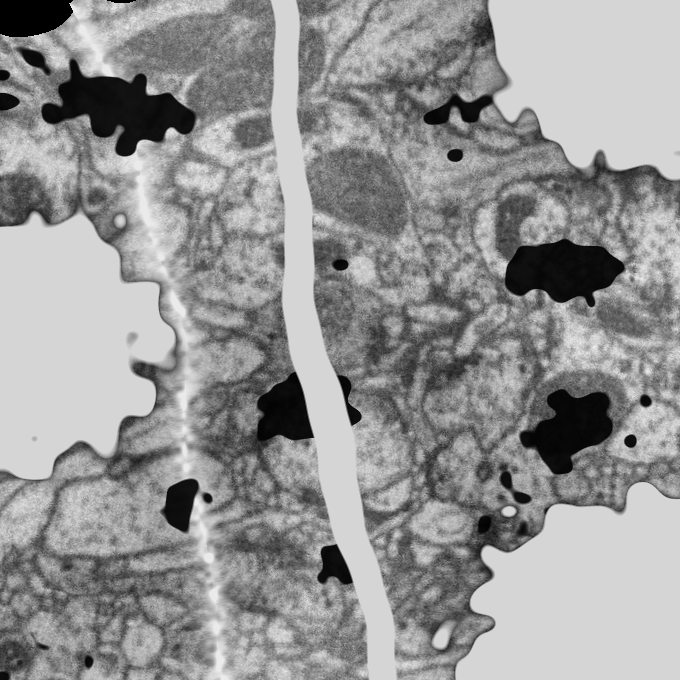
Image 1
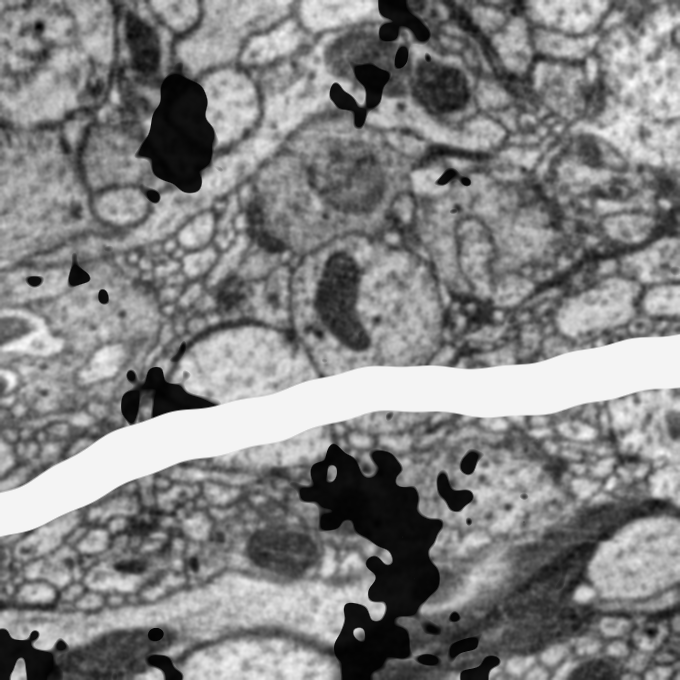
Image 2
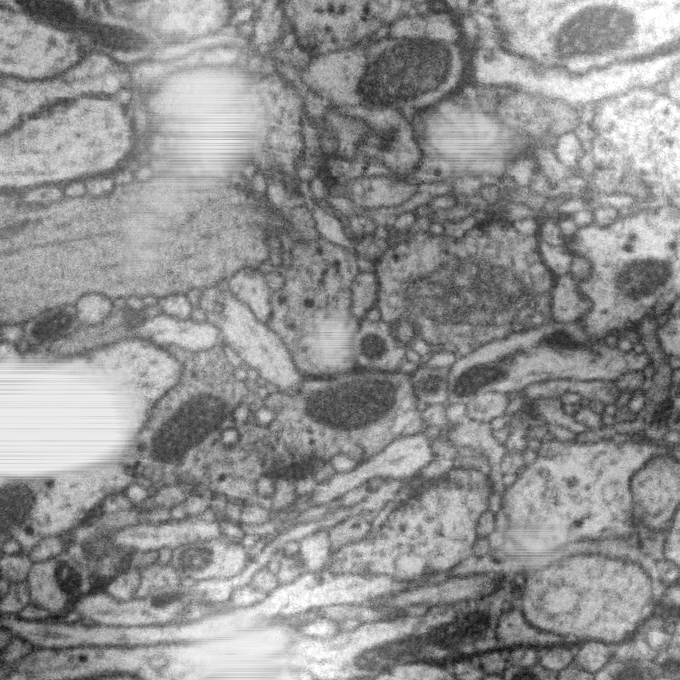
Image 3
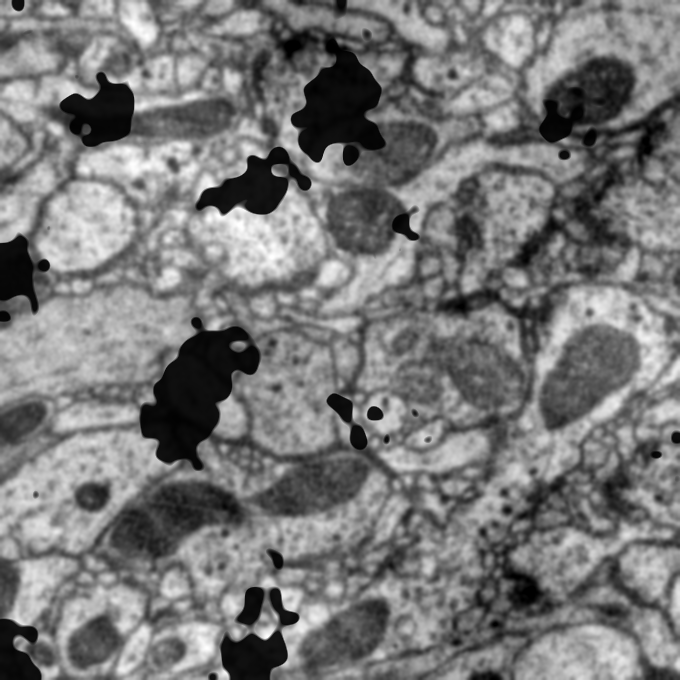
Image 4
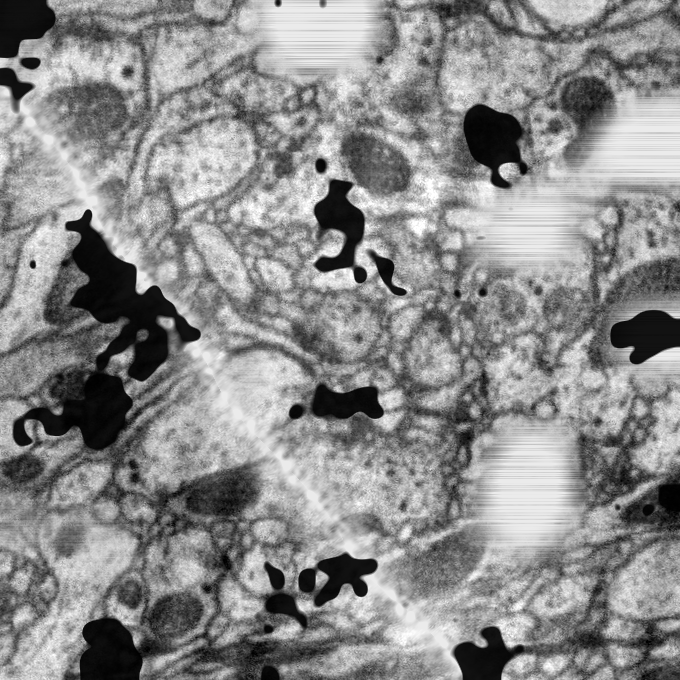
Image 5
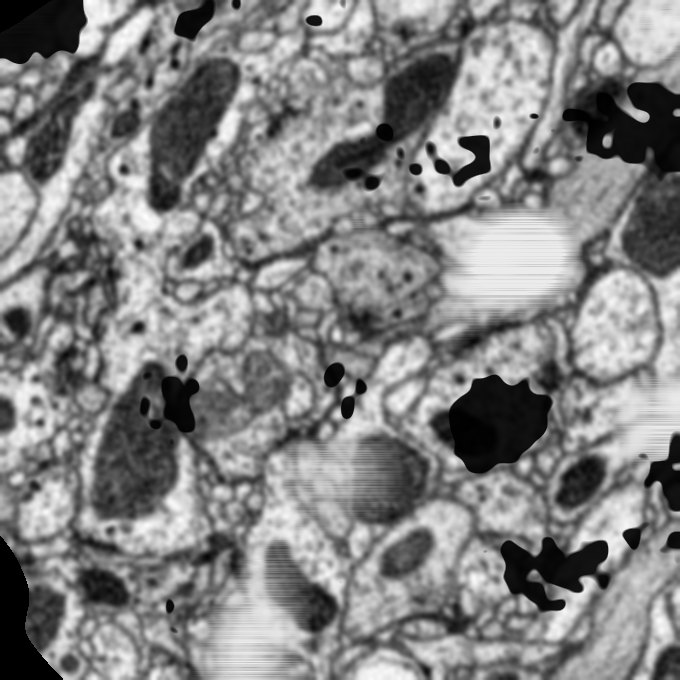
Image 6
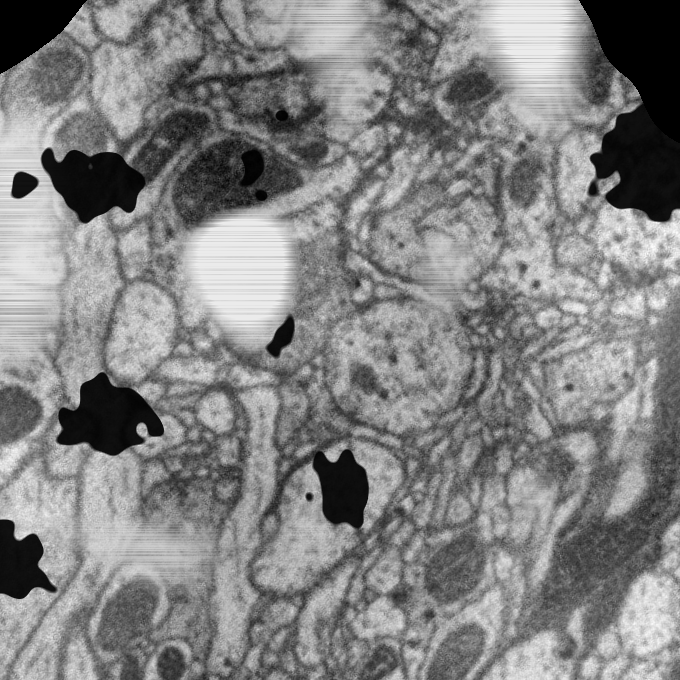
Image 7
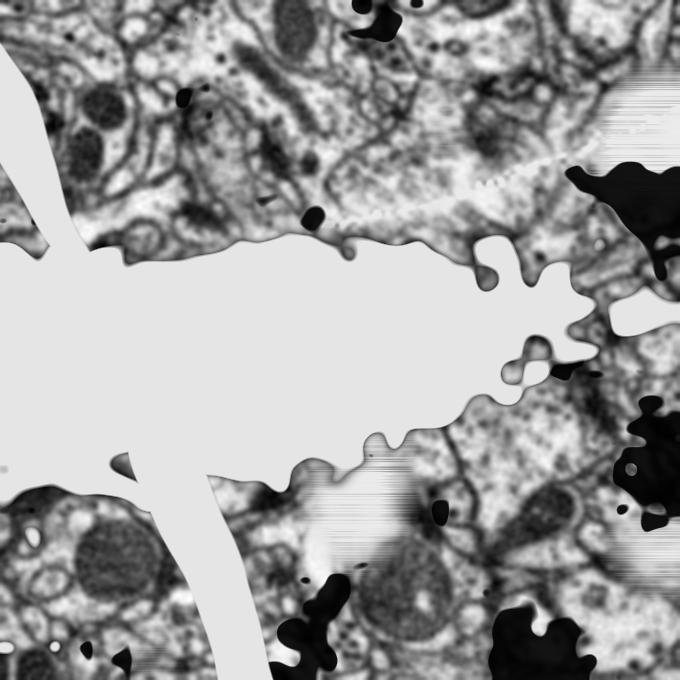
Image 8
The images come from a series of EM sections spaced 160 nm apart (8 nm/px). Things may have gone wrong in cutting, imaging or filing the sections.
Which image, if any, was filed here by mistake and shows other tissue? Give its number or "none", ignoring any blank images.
8

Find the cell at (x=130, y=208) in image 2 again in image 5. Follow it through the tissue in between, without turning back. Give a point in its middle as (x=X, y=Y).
(x=224, y=263)

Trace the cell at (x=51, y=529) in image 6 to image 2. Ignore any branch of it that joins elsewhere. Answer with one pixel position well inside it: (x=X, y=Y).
(x=608, y=303)

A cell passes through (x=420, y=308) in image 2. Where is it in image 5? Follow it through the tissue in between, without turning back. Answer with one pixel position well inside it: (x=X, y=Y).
(x=431, y=361)

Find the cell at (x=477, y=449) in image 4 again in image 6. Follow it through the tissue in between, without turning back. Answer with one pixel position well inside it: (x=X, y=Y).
(x=274, y=273)

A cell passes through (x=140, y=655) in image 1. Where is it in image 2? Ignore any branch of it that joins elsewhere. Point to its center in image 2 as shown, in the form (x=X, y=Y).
(x=198, y=526)

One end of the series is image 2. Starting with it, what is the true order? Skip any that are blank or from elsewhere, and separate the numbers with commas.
2, 7, 1, 5, 6, 4, 3

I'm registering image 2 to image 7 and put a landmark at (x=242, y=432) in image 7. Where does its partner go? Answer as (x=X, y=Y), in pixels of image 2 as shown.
(x=210, y=267)

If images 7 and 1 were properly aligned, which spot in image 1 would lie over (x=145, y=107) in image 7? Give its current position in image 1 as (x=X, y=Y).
(x=353, y=76)

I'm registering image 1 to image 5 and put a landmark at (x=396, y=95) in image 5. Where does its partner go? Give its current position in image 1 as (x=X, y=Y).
(x=338, y=187)

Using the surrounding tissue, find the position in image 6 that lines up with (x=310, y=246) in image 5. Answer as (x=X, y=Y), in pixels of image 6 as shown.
(x=466, y=332)

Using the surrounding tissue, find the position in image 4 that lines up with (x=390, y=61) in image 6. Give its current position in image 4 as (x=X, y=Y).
(x=148, y=568)

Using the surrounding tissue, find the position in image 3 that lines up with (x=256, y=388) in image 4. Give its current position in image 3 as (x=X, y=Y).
(x=277, y=301)

